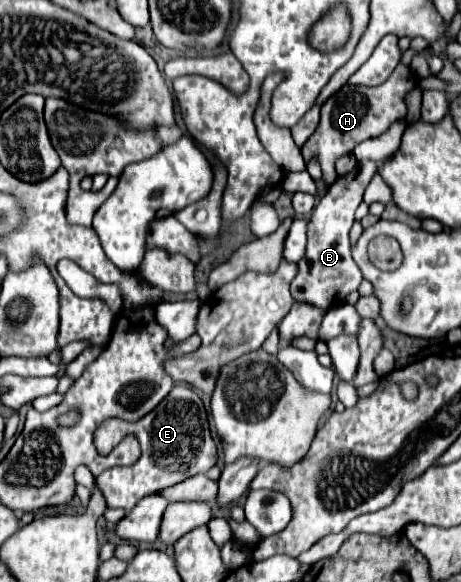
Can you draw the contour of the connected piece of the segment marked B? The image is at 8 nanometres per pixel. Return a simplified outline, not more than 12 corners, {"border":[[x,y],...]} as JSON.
{"border":[[378,166],[338,176],[312,210],[296,302],[330,310],[358,290],[350,228]]}

